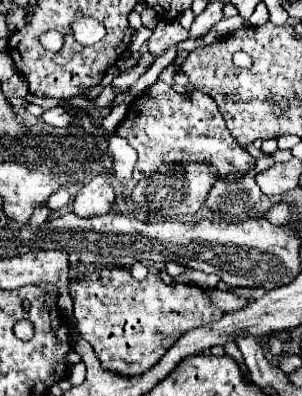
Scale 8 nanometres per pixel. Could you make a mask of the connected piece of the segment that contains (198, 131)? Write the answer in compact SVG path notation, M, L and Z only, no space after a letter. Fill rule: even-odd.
M164 82L152 84L142 92L128 108L126 118L116 128L116 134L126 138L138 152L138 166L134 180L154 174L162 164L168 162L204 162L216 170L216 176L230 178L246 174L256 168L256 158L242 150L230 136L216 102L204 92L180 94Z

